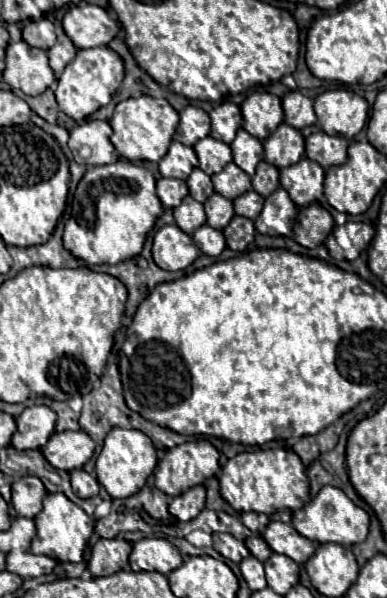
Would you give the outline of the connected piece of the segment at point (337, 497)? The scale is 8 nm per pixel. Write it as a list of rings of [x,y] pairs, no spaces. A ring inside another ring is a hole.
[[[323,486],[319,490],[319,494],[301,510],[293,512],[293,528],[319,544],[325,542],[335,542],[335,544],[343,544],[343,546],[353,546],[353,544],[361,544],[367,538],[369,532],[369,516],[363,508],[355,506],[339,488],[333,486]]]

